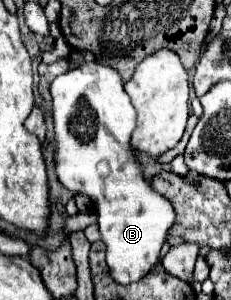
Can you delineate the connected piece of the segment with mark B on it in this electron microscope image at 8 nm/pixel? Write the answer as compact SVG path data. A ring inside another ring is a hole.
M86 62L58 78L54 78L54 82L50 84L50 94L52 94L52 120L54 120L54 170L56 170L56 178L58 182L72 194L84 194L92 200L94 204L94 210L98 214L98 226L100 226L100 240L106 244L106 264L110 268L110 276L114 278L114 282L118 284L132 284L132 282L138 282L140 278L144 278L154 266L160 264L160 250L162 250L162 242L166 240L168 236L168 230L172 228L174 224L174 208L170 206L170 202L152 190L150 182L144 178L144 172L142 172L142 164L138 162L136 158L136 150L134 146L130 144L130 136L132 136L132 130L136 126L136 112L134 112L134 106L130 104L130 98L128 94L124 92L124 84L122 84L122 78L120 74L114 70L114 68L108 68L108 66L102 66L102 64L96 64L96 62Z

